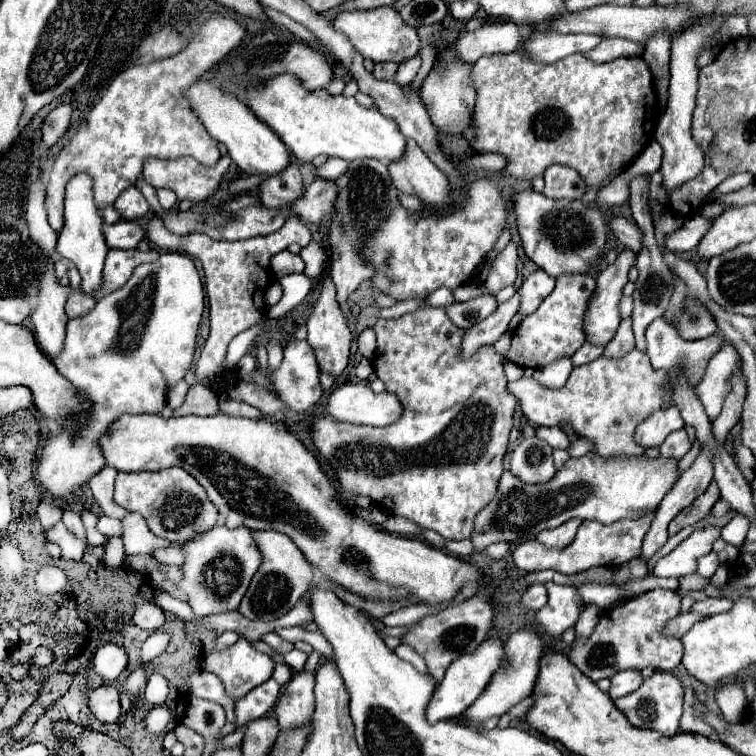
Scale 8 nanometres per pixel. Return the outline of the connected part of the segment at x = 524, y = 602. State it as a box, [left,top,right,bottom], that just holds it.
[521,584,547,610]

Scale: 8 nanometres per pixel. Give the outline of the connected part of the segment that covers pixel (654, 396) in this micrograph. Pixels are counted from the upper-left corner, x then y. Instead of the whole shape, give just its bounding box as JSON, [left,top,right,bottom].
[509,348,671,456]

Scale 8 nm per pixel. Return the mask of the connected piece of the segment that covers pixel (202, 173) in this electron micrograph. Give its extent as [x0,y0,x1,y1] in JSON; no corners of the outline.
[143,156,229,202]

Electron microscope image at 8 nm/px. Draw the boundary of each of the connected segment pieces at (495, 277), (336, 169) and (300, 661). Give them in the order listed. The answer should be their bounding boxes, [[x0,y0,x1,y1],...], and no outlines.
[[487,242,517,294],[317,158,347,180],[285,650,307,672]]

